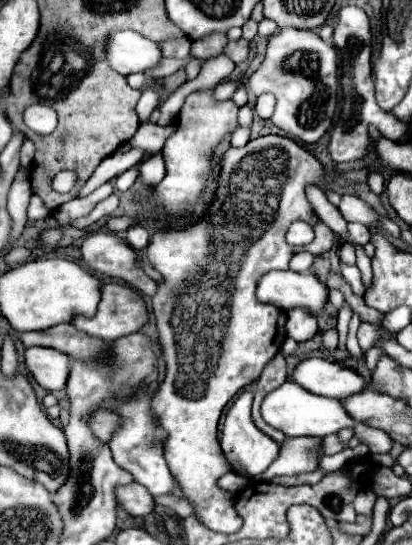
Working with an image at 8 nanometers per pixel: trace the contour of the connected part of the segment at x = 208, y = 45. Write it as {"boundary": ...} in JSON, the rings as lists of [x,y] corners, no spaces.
{"boundary":[[[210,33],[202,39],[192,41],[192,55],[198,59],[210,59],[214,55],[220,55],[228,37],[224,33]]]}

